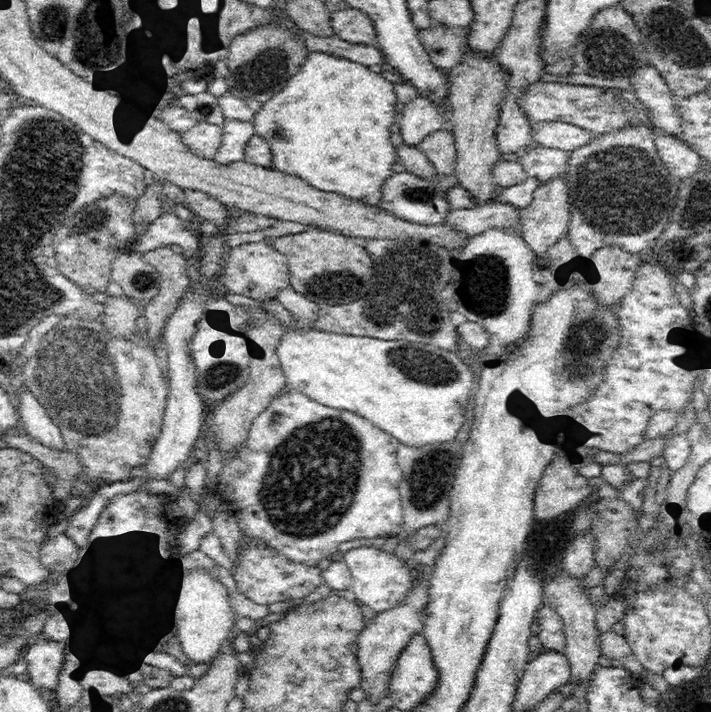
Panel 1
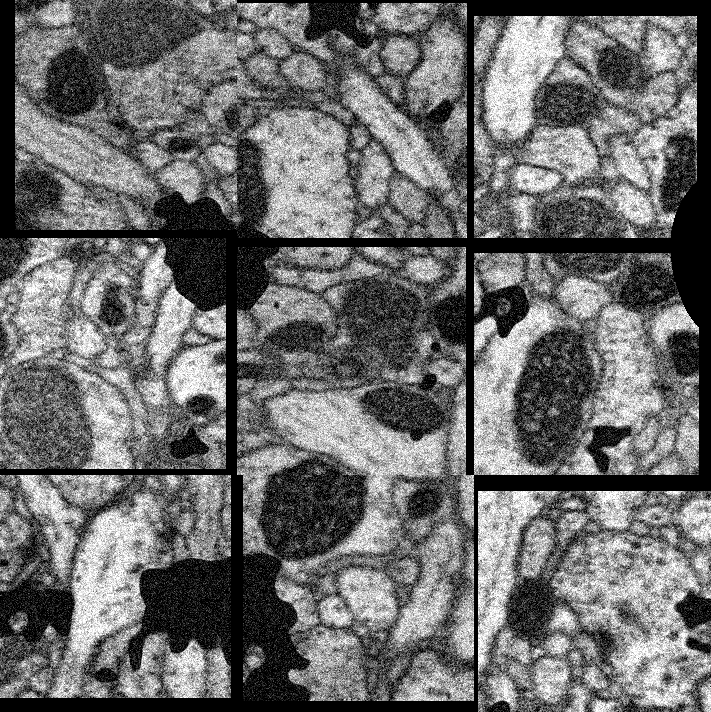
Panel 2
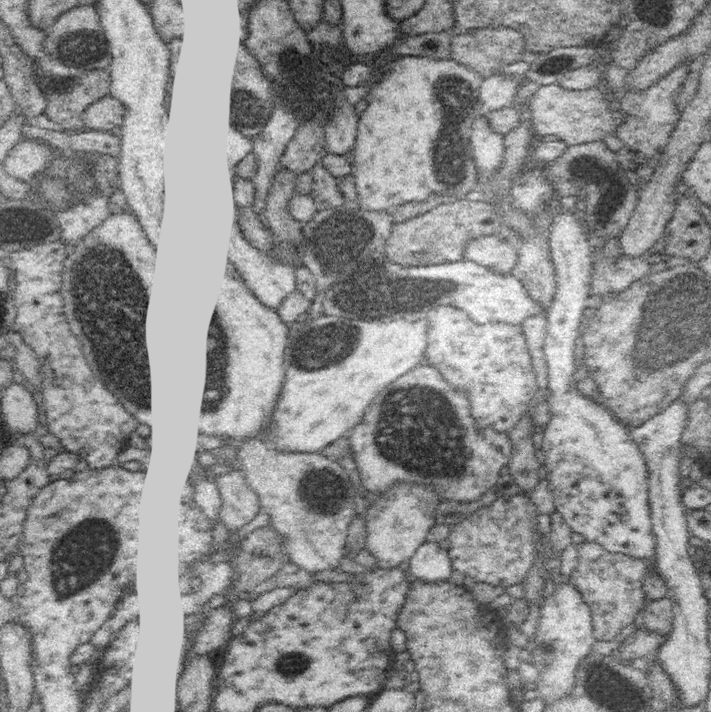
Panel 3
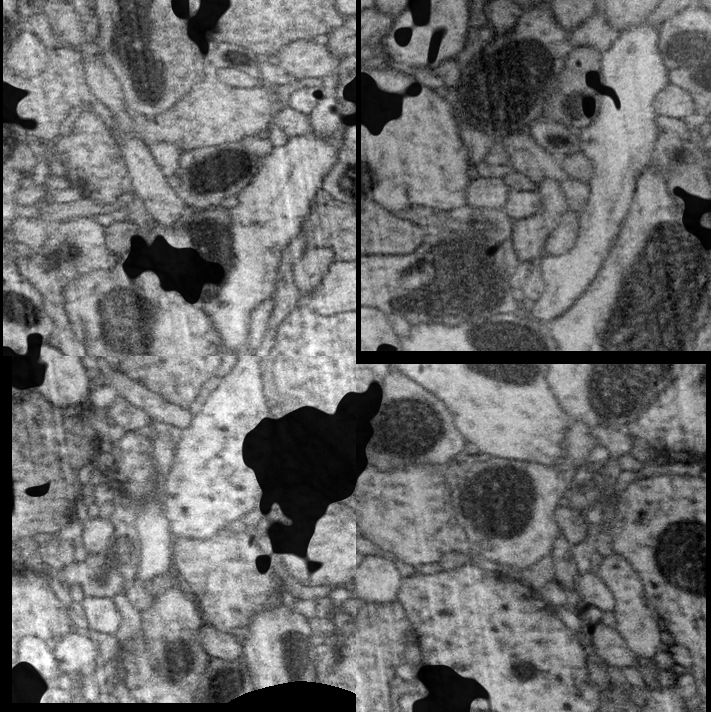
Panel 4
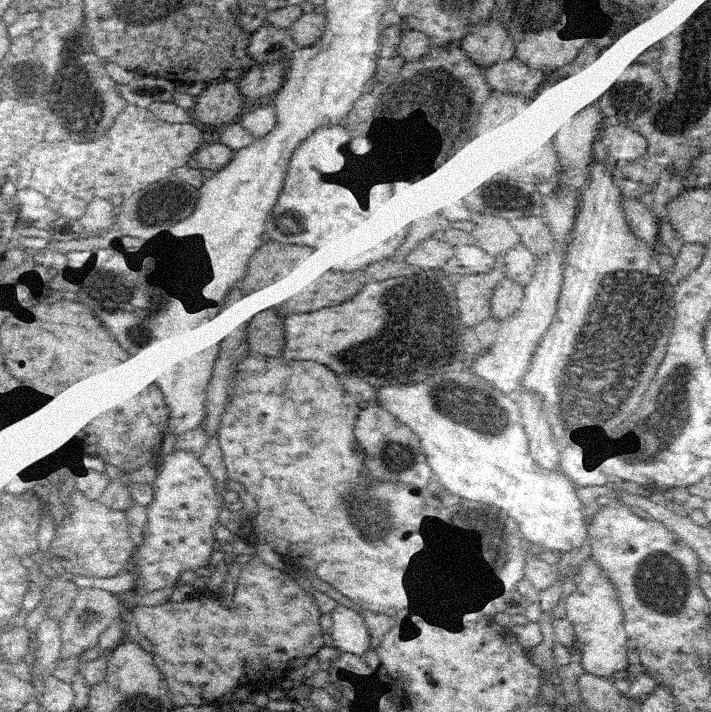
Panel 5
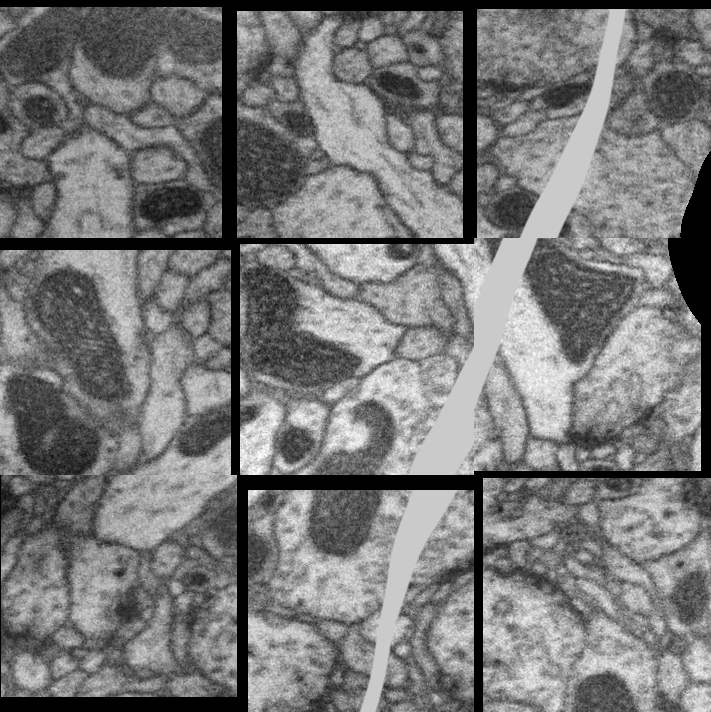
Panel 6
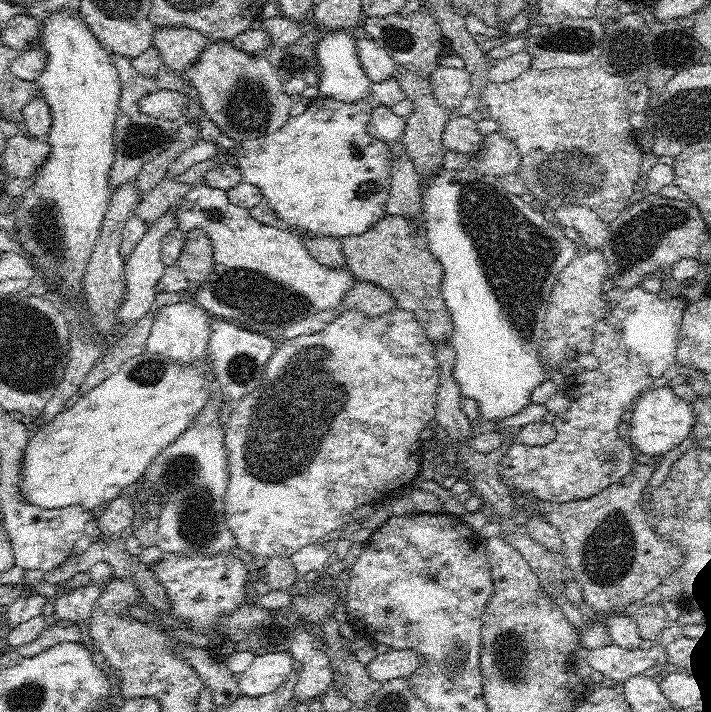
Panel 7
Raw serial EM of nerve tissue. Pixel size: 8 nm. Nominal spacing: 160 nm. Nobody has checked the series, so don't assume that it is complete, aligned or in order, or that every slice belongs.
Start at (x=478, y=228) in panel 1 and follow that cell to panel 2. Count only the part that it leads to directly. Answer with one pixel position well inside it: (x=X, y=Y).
(x=425, y=269)

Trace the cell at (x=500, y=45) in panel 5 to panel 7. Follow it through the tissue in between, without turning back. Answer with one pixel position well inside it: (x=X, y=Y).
(x=178, y=47)

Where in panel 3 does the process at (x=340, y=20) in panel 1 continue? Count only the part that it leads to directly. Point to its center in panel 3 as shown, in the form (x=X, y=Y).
(x=400, y=2)

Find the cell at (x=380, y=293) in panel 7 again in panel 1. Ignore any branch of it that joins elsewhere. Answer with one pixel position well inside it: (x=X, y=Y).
(x=257, y=271)

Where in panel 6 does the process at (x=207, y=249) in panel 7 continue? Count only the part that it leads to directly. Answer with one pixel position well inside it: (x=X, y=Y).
(x=225, y=310)

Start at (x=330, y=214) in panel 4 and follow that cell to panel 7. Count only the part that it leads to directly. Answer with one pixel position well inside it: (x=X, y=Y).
(x=392, y=254)

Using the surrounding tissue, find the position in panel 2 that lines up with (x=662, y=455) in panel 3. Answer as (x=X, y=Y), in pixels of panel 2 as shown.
(x=60, y=533)

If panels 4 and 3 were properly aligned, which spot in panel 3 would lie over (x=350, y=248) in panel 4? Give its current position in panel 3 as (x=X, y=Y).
(x=459, y=248)

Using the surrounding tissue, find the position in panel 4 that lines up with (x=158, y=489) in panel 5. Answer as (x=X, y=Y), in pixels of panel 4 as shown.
(x=203, y=418)

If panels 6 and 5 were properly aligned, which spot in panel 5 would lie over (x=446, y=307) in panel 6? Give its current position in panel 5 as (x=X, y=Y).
(x=238, y=294)

